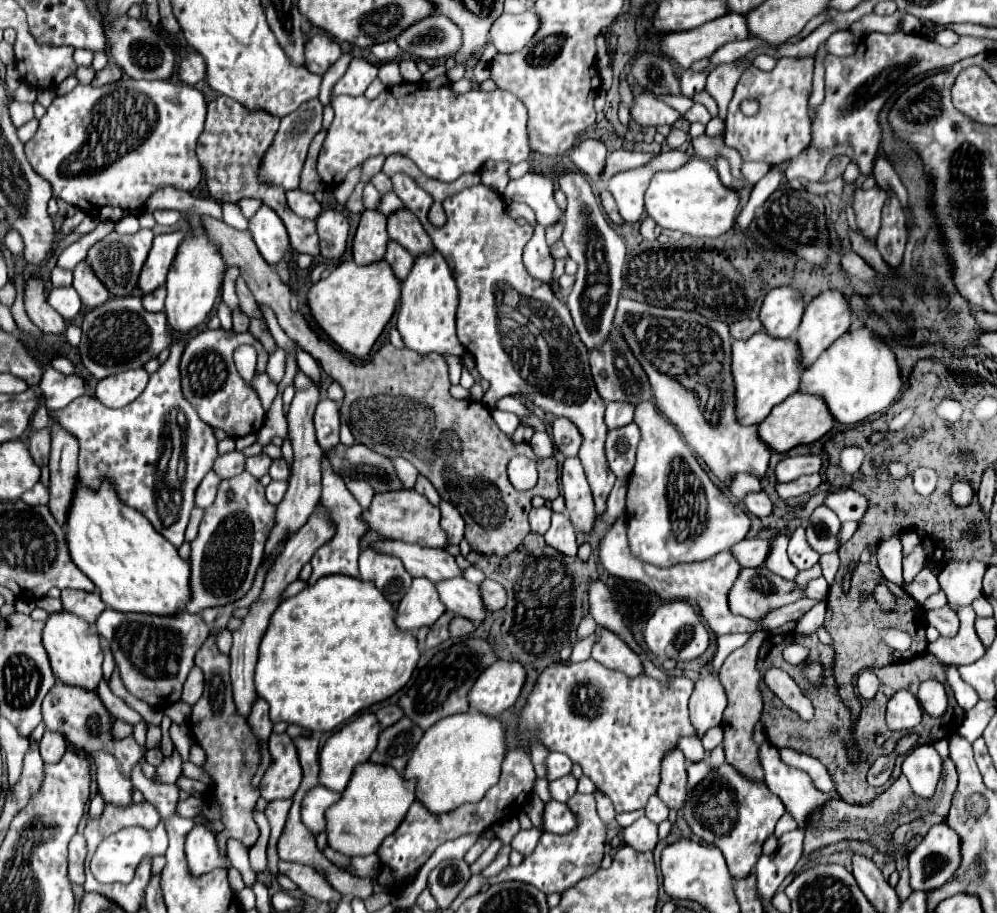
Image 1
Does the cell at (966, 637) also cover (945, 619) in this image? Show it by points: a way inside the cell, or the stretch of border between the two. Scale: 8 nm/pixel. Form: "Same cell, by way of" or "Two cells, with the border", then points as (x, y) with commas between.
Two cells, with the border (941, 636), (954, 637), (957, 634), (960, 625), (957, 612)

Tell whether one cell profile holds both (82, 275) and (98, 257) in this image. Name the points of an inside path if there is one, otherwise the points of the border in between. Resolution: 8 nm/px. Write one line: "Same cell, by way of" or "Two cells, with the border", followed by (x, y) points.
Two cells, with the border (87, 258), (90, 268), (106, 285), (112, 297)

